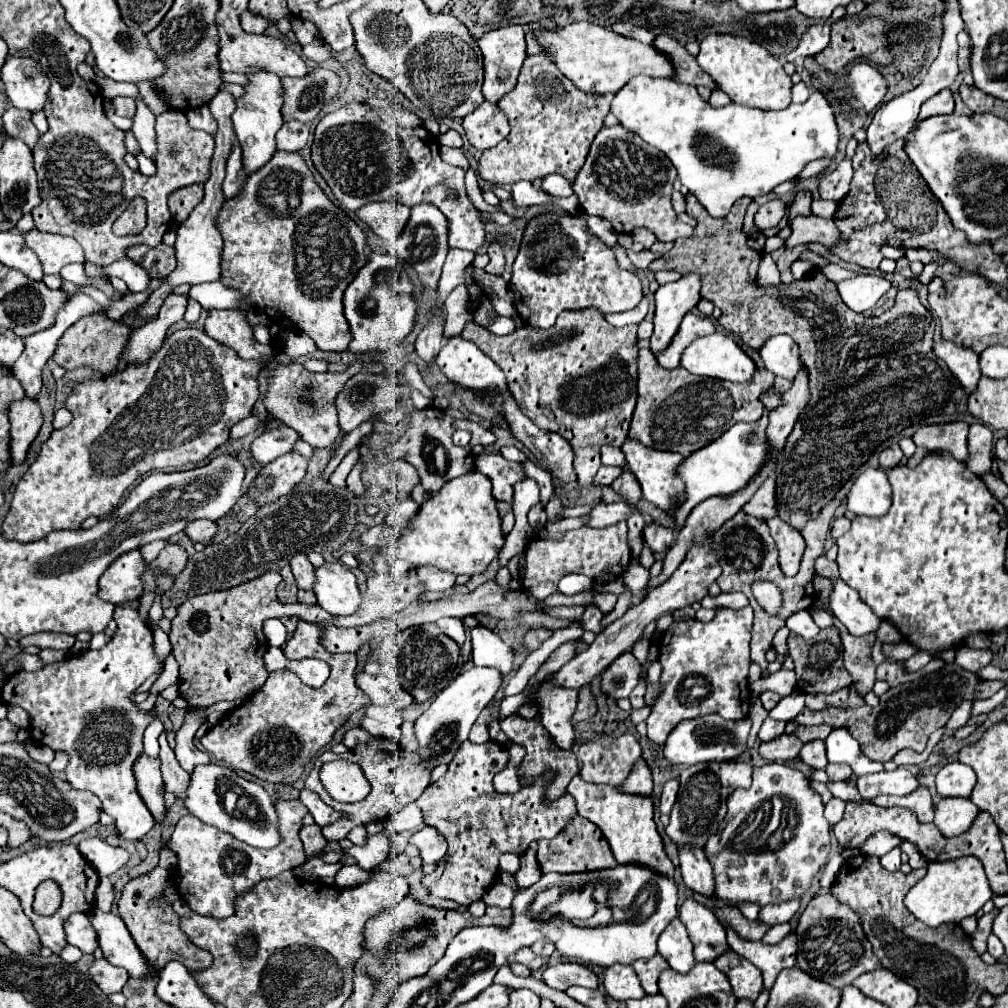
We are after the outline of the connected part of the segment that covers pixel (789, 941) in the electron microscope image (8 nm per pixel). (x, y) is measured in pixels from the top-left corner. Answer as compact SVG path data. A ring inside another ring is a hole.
M730 926L728 932L728 944L730 948L744 956L748 962L752 962L756 968L764 972L764 988L770 990L776 976L784 968L796 966L796 952L798 952L798 938L794 932L784 936L778 944L764 944L764 942L750 942L740 938Z

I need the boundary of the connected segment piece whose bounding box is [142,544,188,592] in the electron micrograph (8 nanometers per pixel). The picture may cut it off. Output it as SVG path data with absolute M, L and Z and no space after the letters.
M168 544L158 554L158 558L148 564L146 571L142 575L144 592L153 591L156 588L157 584L154 577L156 572L163 570L166 574L176 577L184 569L186 560L188 560L188 556L186 556L186 550L182 546Z

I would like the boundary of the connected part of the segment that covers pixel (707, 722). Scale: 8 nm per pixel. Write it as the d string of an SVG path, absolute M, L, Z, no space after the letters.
M718 714L684 720L684 724L678 724L678 728L674 728L674 732L670 732L670 736L664 744L664 756L672 764L680 764L680 766L738 760L748 750L750 728L752 728L750 718L742 718L742 720L734 722L734 720L724 720Z

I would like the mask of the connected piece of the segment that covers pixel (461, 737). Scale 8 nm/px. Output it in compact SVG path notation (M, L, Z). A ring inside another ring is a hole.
M474 666L456 676L454 682L448 688L444 688L430 704L430 708L416 720L416 738L420 742L418 754L424 760L434 762L434 766L448 764L454 758L458 746L468 738L470 728L474 726L478 714L496 698L500 686L502 686L502 672L498 672L496 668Z

